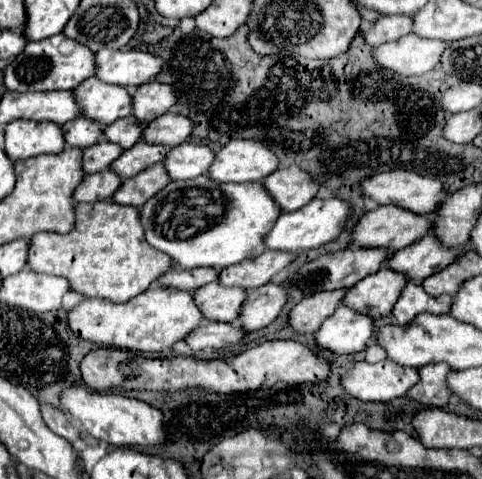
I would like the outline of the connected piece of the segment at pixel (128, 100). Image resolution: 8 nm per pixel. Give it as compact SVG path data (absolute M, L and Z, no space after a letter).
M90 77L74 91L78 93L78 101L82 101L82 115L94 117L94 121L100 121L102 125L110 125L132 113L132 95L120 85Z

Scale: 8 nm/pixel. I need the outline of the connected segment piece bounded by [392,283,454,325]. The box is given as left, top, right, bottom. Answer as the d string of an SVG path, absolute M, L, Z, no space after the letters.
M408 283L406 289L400 293L398 303L392 309L392 315L396 317L396 321L400 325L408 325L418 313L434 313L434 315L442 315L442 313L450 313L454 303L452 295L440 295L438 299L428 295L422 285L416 283Z

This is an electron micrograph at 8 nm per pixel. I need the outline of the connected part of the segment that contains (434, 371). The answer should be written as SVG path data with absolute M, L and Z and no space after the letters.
M424 365L420 369L420 381L412 389L412 399L426 407L446 407L452 397L452 391L446 383L446 375L450 371L450 365Z

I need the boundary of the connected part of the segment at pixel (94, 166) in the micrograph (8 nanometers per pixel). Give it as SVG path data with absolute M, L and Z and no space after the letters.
M100 141L98 145L84 149L84 169L86 173L98 173L112 165L122 155L122 147L110 141Z

